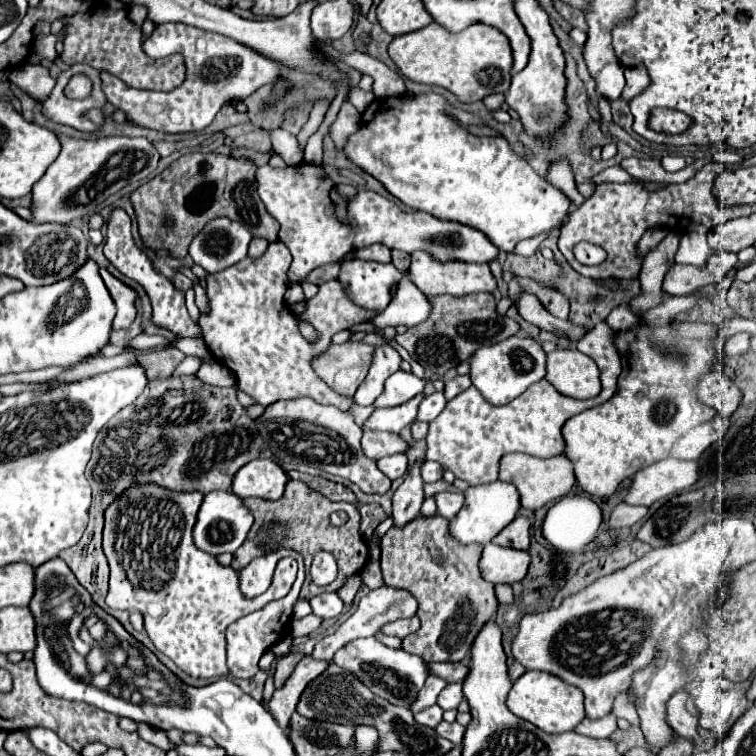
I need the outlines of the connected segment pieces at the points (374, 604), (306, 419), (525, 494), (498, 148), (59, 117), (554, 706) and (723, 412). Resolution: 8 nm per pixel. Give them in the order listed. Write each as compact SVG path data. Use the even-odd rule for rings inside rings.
M381 587L381 589L375 589L371 591L369 595L365 595L357 607L357 611L347 619L343 621L335 633L331 635L325 635L317 645L315 645L315 651L313 651L313 657L315 659L333 659L335 651L339 651L343 645L347 645L347 641L353 641L353 639L359 639L359 637L373 637L375 633L381 631L383 625L391 623L391 621L397 621L397 619L405 619L405 617L413 617L417 613L417 601L415 597L405 591L405 589L395 589L395 587Z
M309 397L303 399L291 399L291 401L277 401L273 405L269 405L263 413L263 417L257 419L257 429L263 437L263 441L271 447L271 451L277 455L277 459L285 461L285 463L307 463L311 467L317 467L321 471L339 475L343 479L349 479L351 483L355 483L363 493L387 493L391 489L391 481L389 477L385 477L379 469L377 463L371 461L369 457L363 457L363 449L361 449L361 435L363 429L353 421L351 413L345 413L337 407L331 405L319 405Z
M509 453L501 459L501 471L499 471L501 481L509 481L519 489L521 495L521 505L525 509L541 509L549 505L551 501L561 499L563 495L569 493L569 489L575 485L575 473L573 473L573 463L565 455L551 457L551 459L539 459L533 455L525 453Z
M427 91L419 95L397 95L375 99L363 113L359 131L347 137L343 153L357 167L373 175L383 187L403 201L407 207L423 213L431 213L443 221L455 221L469 225L487 235L487 239L503 249L513 253L515 245L521 239L535 237L543 231L555 229L559 223L567 221L571 201L553 187L547 179L539 177L525 159L521 159L503 137L483 137L473 135L467 127L483 125L475 113L467 113L459 107L453 107L445 97Z
M85 63L73 65L67 71L61 71L61 75L57 77L57 83L51 91L51 95L41 103L41 113L61 125L69 125L77 131L99 131L99 125L95 125L93 121L89 121L85 117L85 113L89 109L101 109L107 103L107 97L101 89L101 79L99 79L99 71L91 69ZM75 73L85 73L91 81L93 81L93 93L87 99L67 99L63 89L67 85L67 81L75 75Z
M525 671L523 677L515 681L507 699L507 707L517 717L537 725L539 729L547 733L573 731L575 725L579 725L585 719L585 705L583 705L581 689L567 685L563 679L543 673L543 671Z
M711 371L709 375L705 375L699 383L697 395L699 395L699 401L717 409L721 417L731 417L743 397L737 385L721 371Z

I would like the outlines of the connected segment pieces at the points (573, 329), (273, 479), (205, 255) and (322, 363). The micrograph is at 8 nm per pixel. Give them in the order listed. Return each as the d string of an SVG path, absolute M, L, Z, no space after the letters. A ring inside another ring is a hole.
M523 293L523 295L517 297L515 305L519 309L519 315L525 321L537 325L539 329L547 329L547 331L555 331L559 335L567 335L571 341L579 341L587 333L587 329L581 327L581 325L573 325L569 321L563 321L563 319L553 317L547 309L543 309L541 301L535 295Z
M255 459L247 463L233 479L233 493L241 499L261 497L279 499L283 497L289 477L283 467L271 459Z
M227 217L211 219L191 241L189 255L207 273L219 273L245 257L245 241L251 241L251 231Z
M367 343L331 345L327 353L313 361L313 369L337 393L353 395L367 377L375 349L375 345Z

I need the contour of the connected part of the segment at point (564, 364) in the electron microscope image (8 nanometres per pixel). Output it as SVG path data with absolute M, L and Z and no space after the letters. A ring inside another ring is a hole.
M555 349L547 353L545 379L563 395L591 399L601 391L597 363L577 349Z

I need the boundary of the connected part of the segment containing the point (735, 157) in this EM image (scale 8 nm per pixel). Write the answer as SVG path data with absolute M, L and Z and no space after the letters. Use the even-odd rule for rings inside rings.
M732 150L718 151L713 155L713 161L725 165L736 165L741 163L744 158Z

